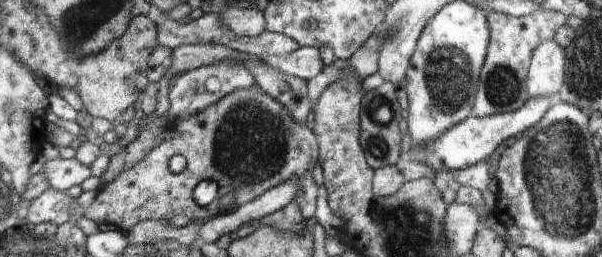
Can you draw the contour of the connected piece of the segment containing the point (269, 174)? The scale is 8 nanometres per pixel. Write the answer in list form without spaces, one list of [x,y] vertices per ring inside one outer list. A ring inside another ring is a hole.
[[[253,84],[251,87],[247,89],[239,89],[228,93],[225,97],[222,97],[217,103],[213,105],[205,107],[203,111],[197,111],[197,113],[193,113],[191,117],[187,117],[187,119],[175,119],[173,123],[169,124],[169,134],[168,138],[165,141],[161,141],[155,149],[152,149],[146,156],[143,161],[136,163],[131,169],[124,171],[117,177],[117,179],[111,181],[103,187],[101,191],[97,191],[98,194],[94,197],[94,200],[90,202],[88,206],[85,206],[83,209],[82,215],[87,217],[87,219],[91,219],[91,221],[95,221],[98,223],[109,223],[109,225],[116,225],[119,230],[122,232],[127,232],[132,229],[133,226],[136,226],[140,221],[145,220],[166,220],[170,221],[173,217],[177,217],[177,215],[185,215],[185,217],[190,218],[190,221],[193,223],[196,222],[205,222],[208,218],[212,218],[213,216],[222,214],[227,211],[230,212],[237,206],[241,204],[252,202],[253,199],[259,198],[261,194],[265,194],[267,191],[271,190],[273,187],[277,185],[281,185],[281,183],[287,183],[292,180],[296,180],[299,185],[297,185],[297,191],[295,191],[295,197],[293,200],[297,205],[299,205],[299,209],[301,209],[301,215],[303,215],[303,219],[305,219],[309,224],[314,221],[315,209],[316,209],[316,199],[317,199],[317,183],[313,180],[311,176],[313,168],[315,167],[315,163],[318,162],[318,150],[319,150],[319,141],[315,141],[315,135],[311,133],[311,129],[307,127],[304,123],[297,123],[295,119],[293,119],[293,115],[289,115],[287,109],[279,103],[279,101],[273,99],[272,96],[265,92],[259,87],[257,84]],[[173,155],[183,155],[186,159],[186,167],[184,170],[179,173],[171,173],[169,170],[169,159],[173,157]],[[203,180],[215,181],[218,187],[218,198],[223,197],[224,195],[233,195],[234,203],[229,203],[229,205],[222,209],[206,209],[206,207],[198,205],[195,200],[193,200],[193,189]]]

